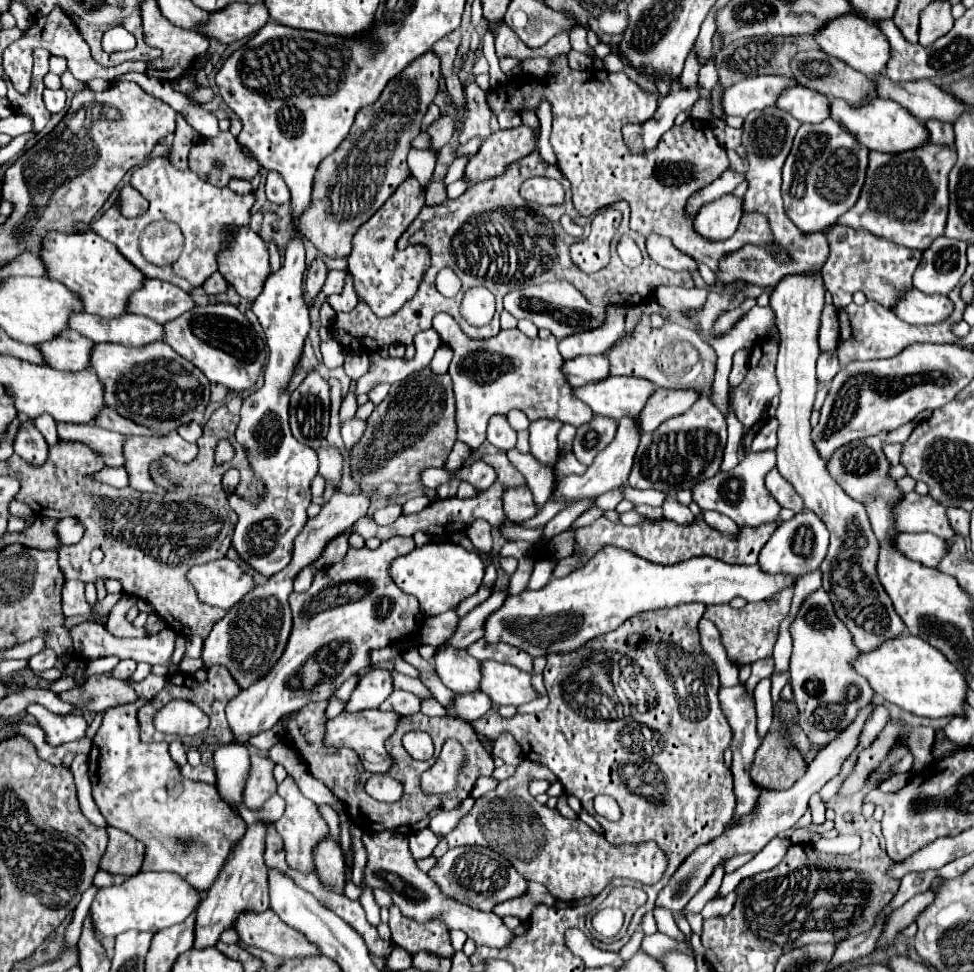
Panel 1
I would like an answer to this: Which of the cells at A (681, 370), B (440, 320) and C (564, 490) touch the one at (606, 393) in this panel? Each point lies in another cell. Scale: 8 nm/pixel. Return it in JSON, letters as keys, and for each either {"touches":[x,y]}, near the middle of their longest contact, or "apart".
{"A":{"touches":[635,376]},"B":{"touches":[582,401]},"C":{"touches":[627,416]}}

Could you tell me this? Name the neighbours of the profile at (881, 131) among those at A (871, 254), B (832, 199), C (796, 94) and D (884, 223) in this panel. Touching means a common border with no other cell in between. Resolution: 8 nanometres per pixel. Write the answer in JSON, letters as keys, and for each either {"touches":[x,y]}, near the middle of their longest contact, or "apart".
{"A":"apart","B":{"touches":[849,133]},"C":{"touches":[828,107]},"D":{"touches":[900,151]}}

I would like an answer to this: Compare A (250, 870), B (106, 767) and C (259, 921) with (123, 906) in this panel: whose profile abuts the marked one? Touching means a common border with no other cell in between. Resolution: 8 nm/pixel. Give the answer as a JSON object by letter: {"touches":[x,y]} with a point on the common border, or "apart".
{"A":{"touches":[199,903]},"B":{"touches":[179,875]},"C":"apart"}

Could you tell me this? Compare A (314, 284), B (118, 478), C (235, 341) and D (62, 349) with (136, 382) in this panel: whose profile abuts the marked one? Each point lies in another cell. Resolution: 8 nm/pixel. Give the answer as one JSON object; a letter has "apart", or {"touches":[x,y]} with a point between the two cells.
{"A":"apart","B":"apart","C":{"touches":[188,360]},"D":{"touches":[89,356]}}

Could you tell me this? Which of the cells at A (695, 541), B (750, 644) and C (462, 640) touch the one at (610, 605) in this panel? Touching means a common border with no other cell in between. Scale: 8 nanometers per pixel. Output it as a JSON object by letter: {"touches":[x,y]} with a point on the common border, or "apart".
{"A":{"touches":[666,564]},"B":{"touches":[773,594]},"C":{"touches":[490,615]}}

